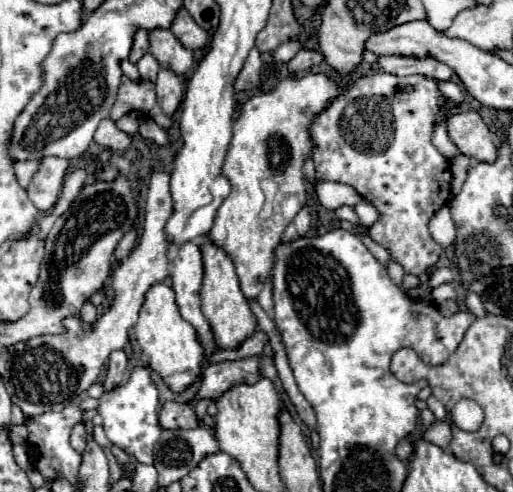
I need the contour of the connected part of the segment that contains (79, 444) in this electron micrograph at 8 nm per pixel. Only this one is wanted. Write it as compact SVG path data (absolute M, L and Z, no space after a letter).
M78 423L78 425L72 429L70 443L72 443L72 447L74 447L78 453L84 453L84 451L86 451L86 427L84 427L82 423Z

